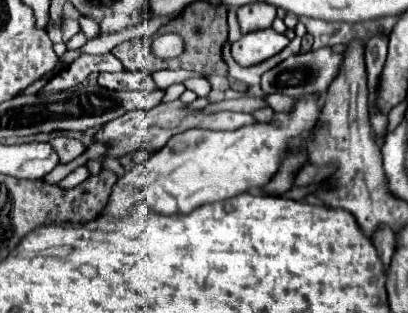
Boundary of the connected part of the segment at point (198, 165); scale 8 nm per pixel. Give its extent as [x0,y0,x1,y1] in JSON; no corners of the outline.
[102,98,320,218]

